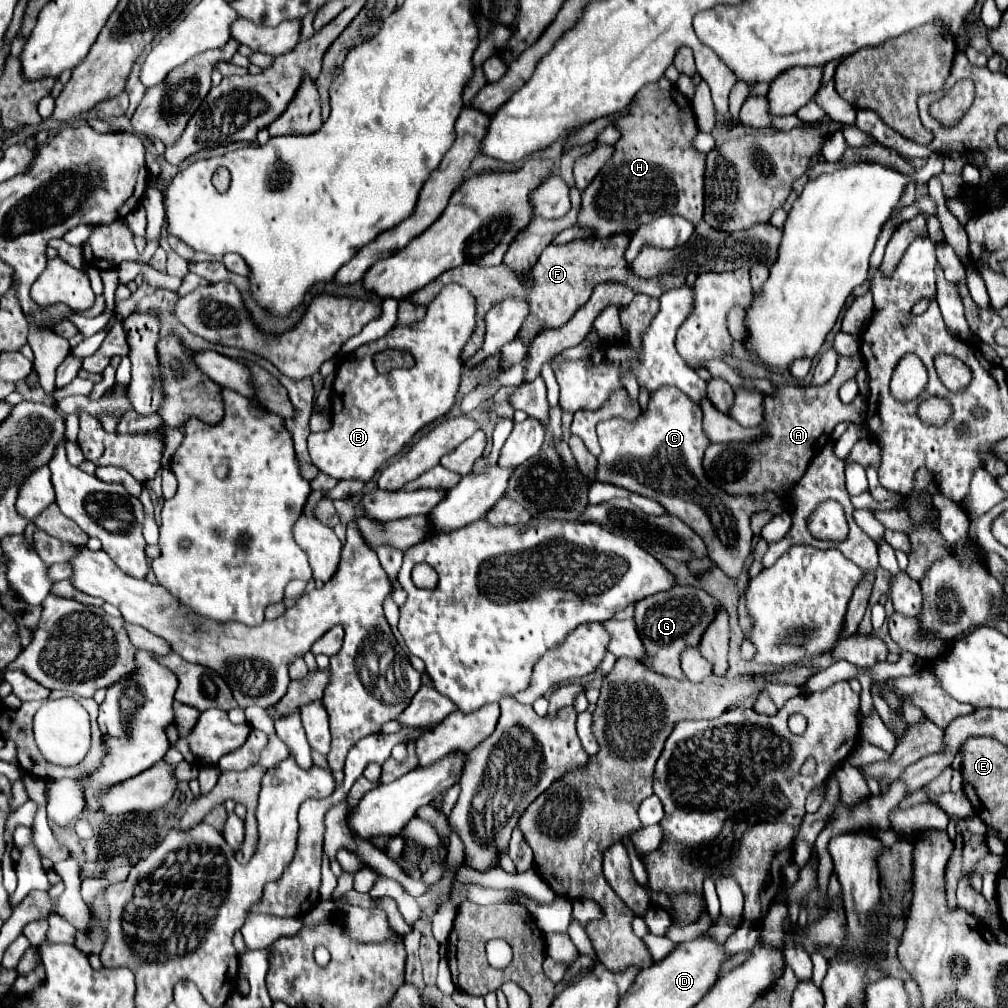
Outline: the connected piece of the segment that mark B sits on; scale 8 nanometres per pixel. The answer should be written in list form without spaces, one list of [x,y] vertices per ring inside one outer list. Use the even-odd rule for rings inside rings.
[[[451,283],[441,289],[441,293],[429,303],[427,315],[421,321],[413,321],[409,325],[393,327],[387,335],[361,345],[353,353],[349,353],[337,369],[331,393],[331,427],[323,433],[309,435],[309,455],[317,469],[335,477],[335,479],[359,479],[363,483],[371,481],[377,469],[381,469],[391,457],[395,457],[413,435],[425,425],[441,419],[449,413],[455,403],[455,395],[461,381],[461,351],[473,335],[477,315],[477,301],[471,291],[463,285]],[[387,349],[409,351],[415,359],[415,367],[411,369],[391,369],[389,373],[379,373],[375,369],[373,357]]]

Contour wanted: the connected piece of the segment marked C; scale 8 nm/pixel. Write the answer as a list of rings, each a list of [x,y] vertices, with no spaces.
[[[657,389],[649,395],[647,411],[639,413],[635,421],[613,417],[597,425],[597,435],[603,453],[597,457],[595,481],[623,487],[631,493],[655,499],[669,515],[687,523],[707,545],[709,559],[729,577],[739,577],[751,555],[753,531],[749,517],[755,511],[771,511],[773,516],[785,511],[785,503],[775,499],[769,505],[753,503],[751,497],[733,497],[717,491],[705,479],[701,457],[711,445],[703,431],[703,413],[693,399],[681,389]]]

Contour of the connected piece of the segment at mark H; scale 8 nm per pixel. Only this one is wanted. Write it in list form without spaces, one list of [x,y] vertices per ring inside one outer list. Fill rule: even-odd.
[[[661,77],[657,83],[643,87],[635,95],[627,115],[617,117],[611,125],[621,133],[621,137],[613,145],[615,151],[609,161],[603,165],[591,185],[581,191],[583,207],[575,225],[591,229],[597,239],[603,239],[615,233],[631,233],[641,223],[649,223],[661,213],[677,213],[693,223],[699,223],[703,219],[703,181],[707,157],[693,147],[693,139],[699,133],[699,127],[689,99],[675,87],[675,83],[671,83],[667,77]]]

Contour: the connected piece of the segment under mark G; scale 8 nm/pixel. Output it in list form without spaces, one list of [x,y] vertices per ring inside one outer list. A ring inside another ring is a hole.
[[[675,585],[669,591],[655,593],[635,603],[633,619],[637,625],[637,633],[645,647],[645,657],[641,663],[655,673],[683,679],[683,671],[679,667],[679,653],[689,645],[699,645],[701,631],[705,631],[709,619],[713,619],[713,611],[719,603],[699,587],[693,585]]]

